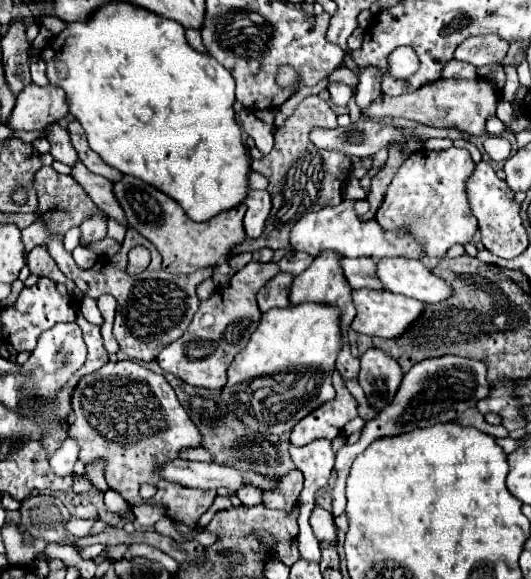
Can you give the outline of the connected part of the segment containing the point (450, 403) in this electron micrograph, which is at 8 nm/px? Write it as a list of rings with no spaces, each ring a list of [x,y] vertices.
[[[440,356],[440,358],[426,358],[418,362],[412,370],[404,374],[404,380],[400,384],[400,390],[396,392],[394,400],[380,410],[380,414],[372,420],[366,422],[366,426],[360,432],[360,440],[356,444],[344,444],[336,452],[336,472],[338,480],[332,490],[332,514],[340,516],[346,508],[346,498],[344,498],[344,480],[348,476],[348,468],[354,462],[354,458],[364,452],[376,438],[382,436],[396,436],[410,432],[414,428],[422,426],[432,426],[436,422],[444,420],[454,420],[458,418],[464,410],[474,408],[478,400],[490,394],[490,386],[486,380],[486,364],[482,360],[472,360],[472,358],[462,358],[462,356]]]

